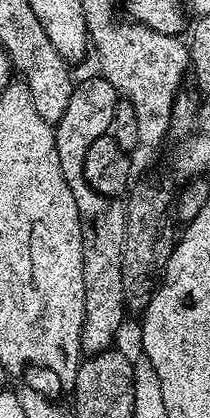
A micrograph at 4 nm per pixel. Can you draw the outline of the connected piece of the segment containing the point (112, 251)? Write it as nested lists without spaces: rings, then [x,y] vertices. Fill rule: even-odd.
[[[83,79],[71,88],[71,100],[65,108],[65,113],[59,123],[54,124],[55,140],[57,141],[57,157],[61,160],[61,173],[65,173],[65,181],[73,193],[73,201],[77,201],[77,213],[81,221],[81,241],[83,242],[83,276],[85,277],[85,317],[81,329],[81,348],[87,355],[95,355],[99,351],[106,351],[112,346],[115,334],[123,323],[125,316],[125,289],[121,285],[121,253],[123,252],[123,238],[125,237],[125,217],[127,208],[122,198],[110,199],[108,195],[97,193],[87,184],[83,176],[85,152],[89,145],[97,141],[97,137],[108,134],[113,121],[113,109],[117,105],[120,94],[108,79]]]

